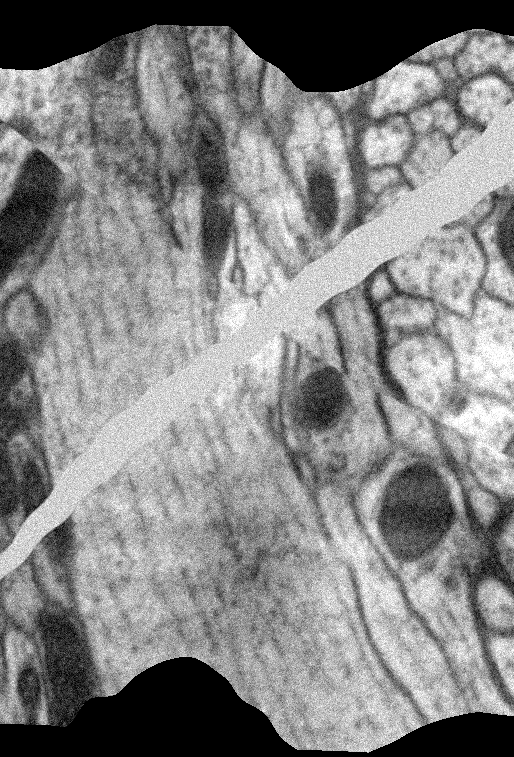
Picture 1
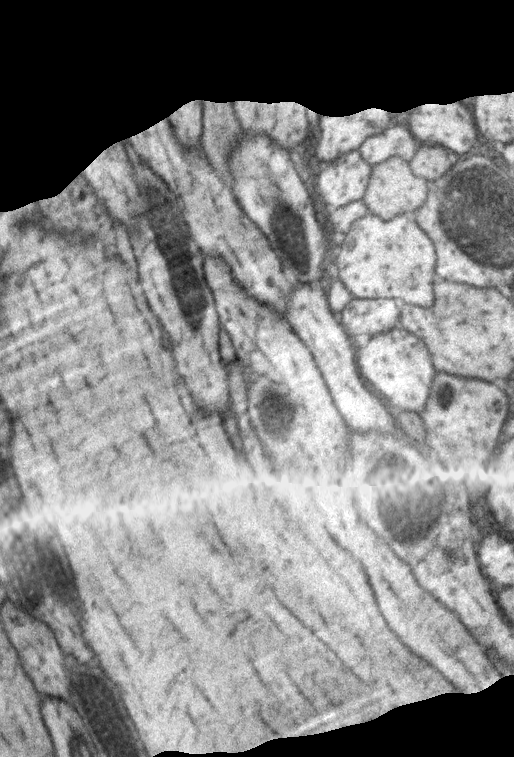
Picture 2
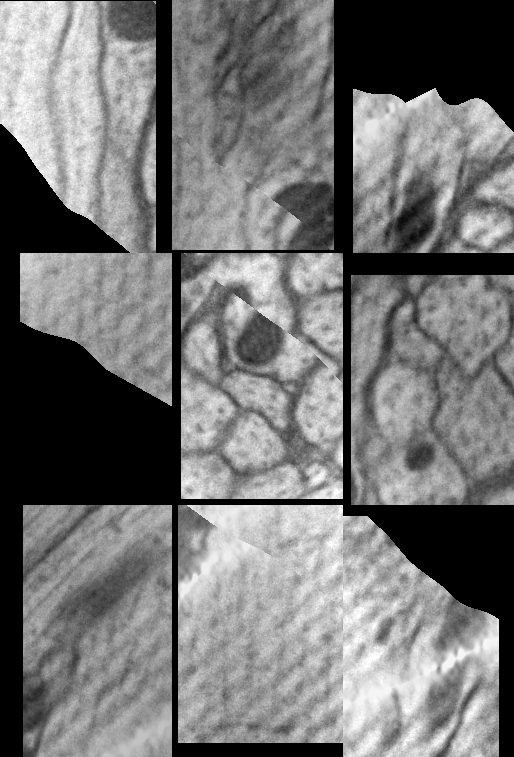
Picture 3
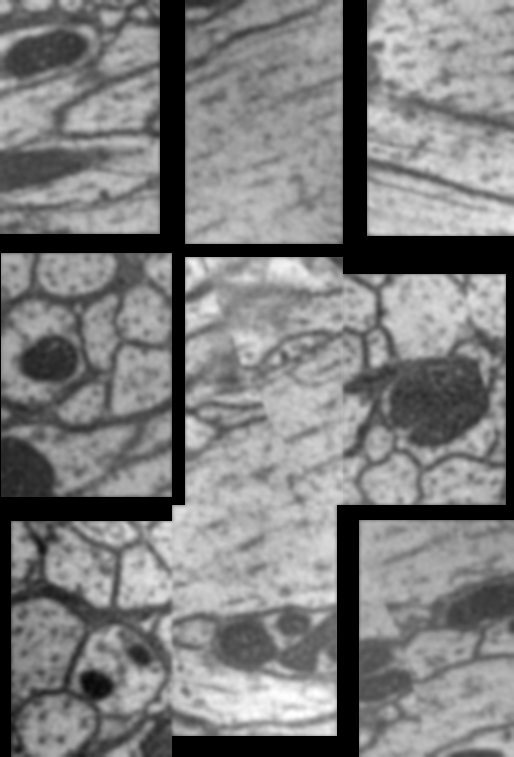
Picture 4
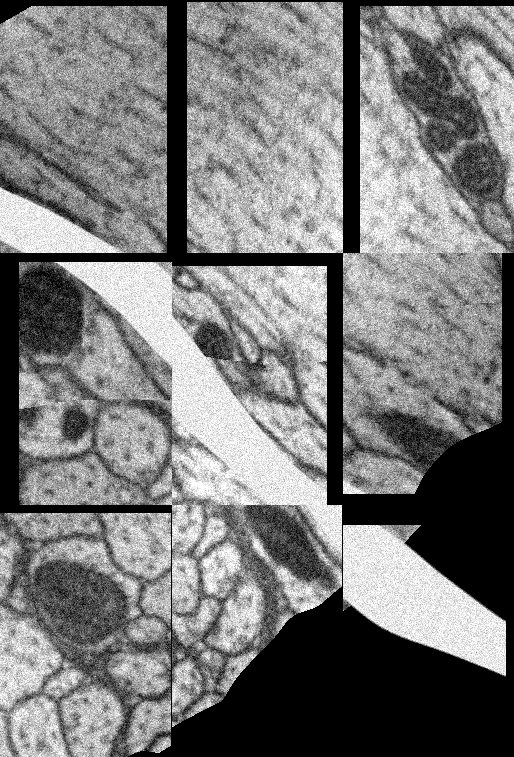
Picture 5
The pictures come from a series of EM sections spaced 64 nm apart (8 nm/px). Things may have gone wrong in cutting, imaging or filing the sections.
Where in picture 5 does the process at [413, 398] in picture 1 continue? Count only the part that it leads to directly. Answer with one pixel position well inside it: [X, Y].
[134, 442]

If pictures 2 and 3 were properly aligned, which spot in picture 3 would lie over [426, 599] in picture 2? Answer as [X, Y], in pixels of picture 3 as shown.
[94, 87]

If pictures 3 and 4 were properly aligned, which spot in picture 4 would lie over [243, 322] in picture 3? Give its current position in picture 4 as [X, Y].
[44, 379]

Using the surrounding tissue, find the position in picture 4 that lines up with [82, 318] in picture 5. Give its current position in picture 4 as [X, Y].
[336, 263]

